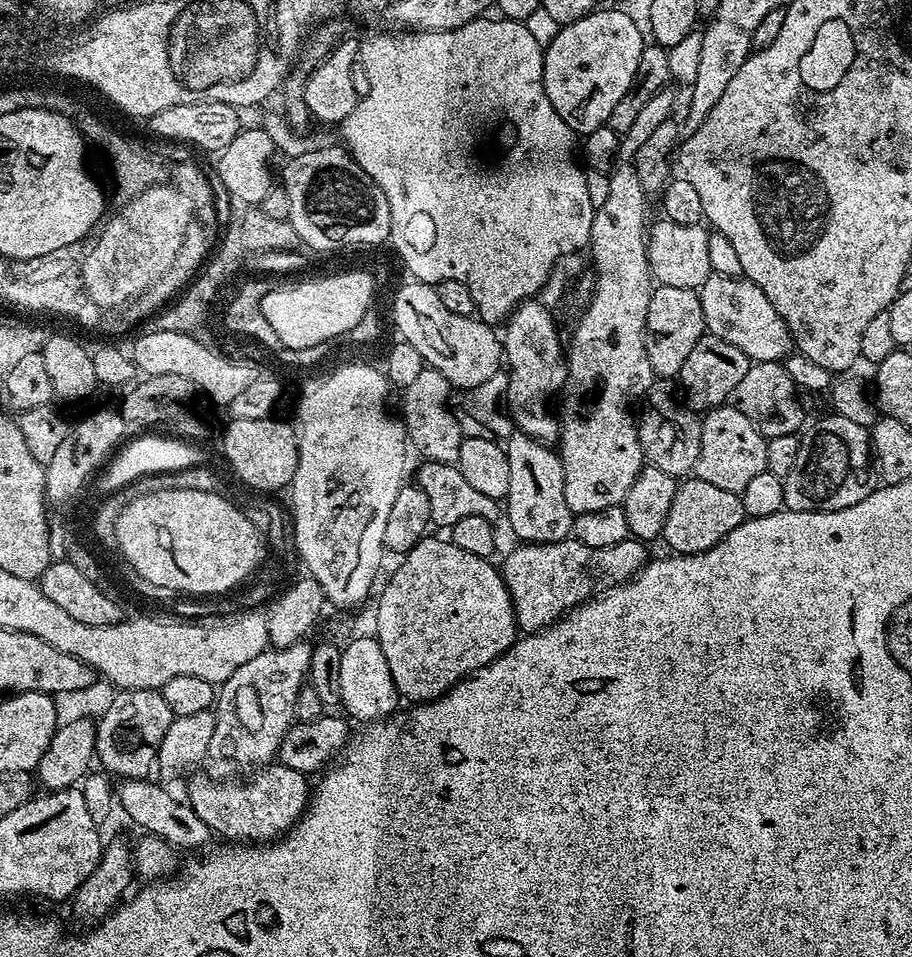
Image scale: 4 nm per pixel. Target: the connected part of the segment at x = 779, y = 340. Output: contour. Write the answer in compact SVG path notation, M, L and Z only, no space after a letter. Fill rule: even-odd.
M713 272L698 291L705 329L711 335L722 338L722 342L738 346L738 350L742 350L742 354L746 354L749 361L780 362L793 351L792 335L788 333L782 314L774 310L770 298L766 298L766 294L762 294L760 287L752 280L744 276L723 276Z

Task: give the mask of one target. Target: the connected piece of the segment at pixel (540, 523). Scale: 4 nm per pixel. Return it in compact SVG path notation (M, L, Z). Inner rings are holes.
M513 431L506 440L510 462L510 490L506 497L506 520L517 541L545 544L569 539L573 512L566 506L564 471L559 455L549 445ZM508 504L508 508L507 508Z

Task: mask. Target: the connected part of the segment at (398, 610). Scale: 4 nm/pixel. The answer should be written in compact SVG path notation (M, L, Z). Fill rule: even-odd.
M429 534L424 539L419 540L409 552L403 553L400 565L396 568L396 573L384 584L384 589L380 592L380 601L376 604L376 629L374 635L377 642L382 646L382 654L386 654L386 663L390 666L390 678L394 678L394 686L401 697L404 696L408 702L427 702L438 700L444 693L450 691L459 680L465 676L475 674L480 668L484 668L490 662L494 662L511 644L515 644L518 639L518 629L516 627L516 615L512 609L512 599L506 590L506 584L501 569L496 568L491 563L489 557L469 554L466 550L454 546L451 539L439 540L435 534Z

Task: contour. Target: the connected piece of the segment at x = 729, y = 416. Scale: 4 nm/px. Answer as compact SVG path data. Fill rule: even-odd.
M725 402L719 408L712 408L703 413L700 421L702 430L702 446L698 446L698 462L694 469L695 479L711 482L721 490L741 492L758 474L768 471L766 462L766 446L768 440L731 403Z

